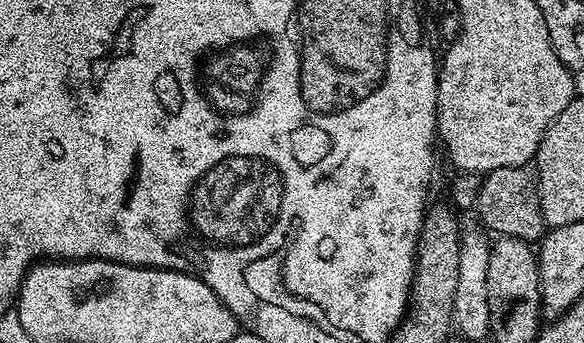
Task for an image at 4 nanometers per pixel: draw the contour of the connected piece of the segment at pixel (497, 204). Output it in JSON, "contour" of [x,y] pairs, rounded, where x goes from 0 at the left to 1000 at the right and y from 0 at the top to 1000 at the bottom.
{"contour":[[[913,484],[865,487],[825,510],[825,536],[815,595],[815,618],[825,636],[824,659],[848,688],[884,691],[914,714],[935,682],[938,665],[925,598],[921,504]]]}

